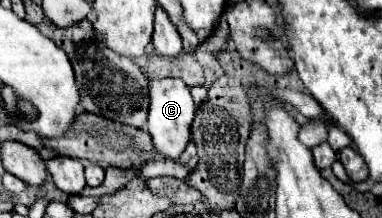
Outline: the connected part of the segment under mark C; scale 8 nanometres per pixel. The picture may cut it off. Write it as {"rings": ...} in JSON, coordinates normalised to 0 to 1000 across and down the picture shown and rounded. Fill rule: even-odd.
{"rings":[[[387,358],[387,367],[393,367],[387,606],[398,615],[398,661],[424,725],[466,743],[497,651],[497,578],[513,523],[513,486],[503,468],[492,394],[471,358],[429,358],[429,367]]]}

